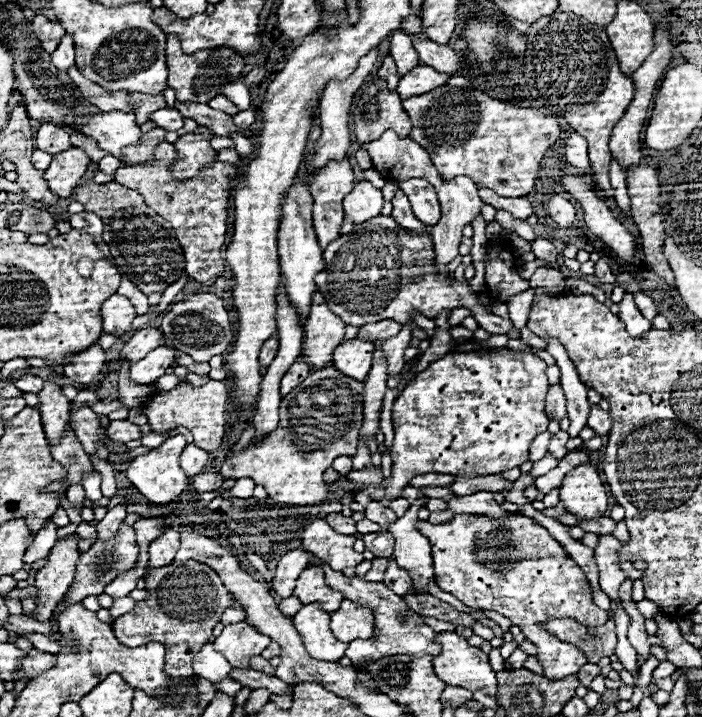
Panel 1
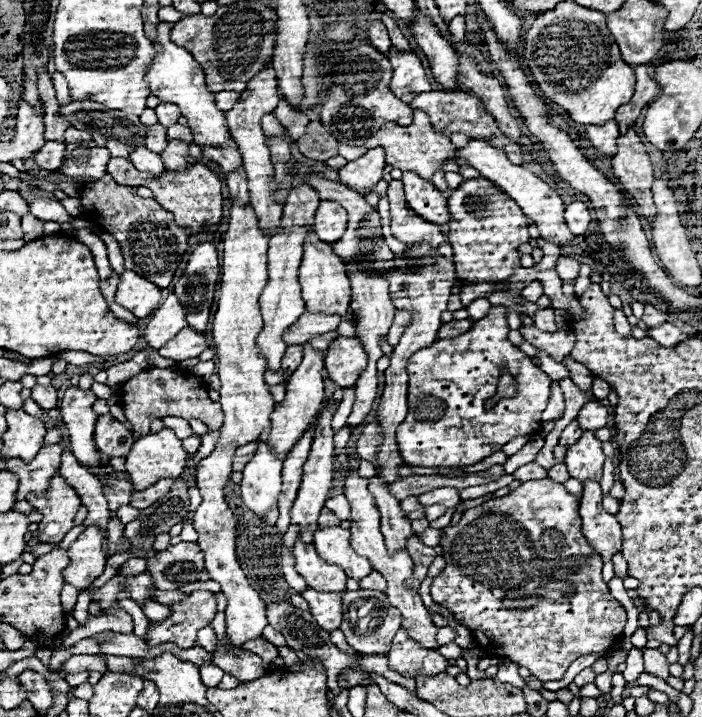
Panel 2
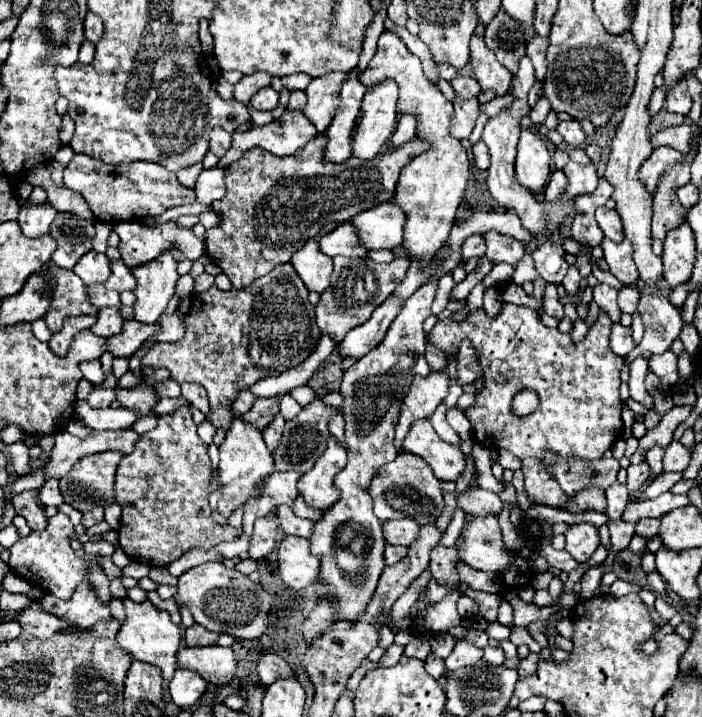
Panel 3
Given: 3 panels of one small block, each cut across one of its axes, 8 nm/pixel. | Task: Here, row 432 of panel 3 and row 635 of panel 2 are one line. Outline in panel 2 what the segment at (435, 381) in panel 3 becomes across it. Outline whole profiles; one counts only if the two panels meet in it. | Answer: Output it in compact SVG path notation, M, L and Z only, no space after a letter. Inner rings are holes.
M400 628L392 640L392 648L386 654L390 668L402 672L402 676L436 676L446 672L448 660L438 650L426 650L418 642L410 640L406 630Z

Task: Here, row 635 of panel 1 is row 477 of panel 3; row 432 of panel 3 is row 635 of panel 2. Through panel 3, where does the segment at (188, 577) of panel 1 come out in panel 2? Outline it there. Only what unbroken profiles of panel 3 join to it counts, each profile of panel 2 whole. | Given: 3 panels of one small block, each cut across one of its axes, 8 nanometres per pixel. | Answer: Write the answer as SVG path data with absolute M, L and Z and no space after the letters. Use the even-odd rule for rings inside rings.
M196 590L186 600L170 604L170 616L164 622L150 622L146 644L174 642L178 648L196 646L196 634L216 616L216 596L208 590Z

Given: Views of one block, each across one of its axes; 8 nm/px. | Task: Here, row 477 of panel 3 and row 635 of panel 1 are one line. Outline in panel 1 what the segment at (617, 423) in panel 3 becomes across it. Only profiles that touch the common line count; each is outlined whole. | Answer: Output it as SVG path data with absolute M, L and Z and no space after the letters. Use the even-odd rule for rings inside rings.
M456 514L444 524L420 520L418 530L432 544L436 584L444 592L454 594L468 608L496 610L514 626L520 626L526 640L538 648L536 658L548 680L562 680L578 674L578 670L588 664L588 658L578 646L560 642L556 636L550 636L536 626L538 622L564 616L574 618L584 626L602 626L608 620L608 612L594 604L590 584L580 566L544 526L520 514L508 514L502 518L490 518L486 514Z

